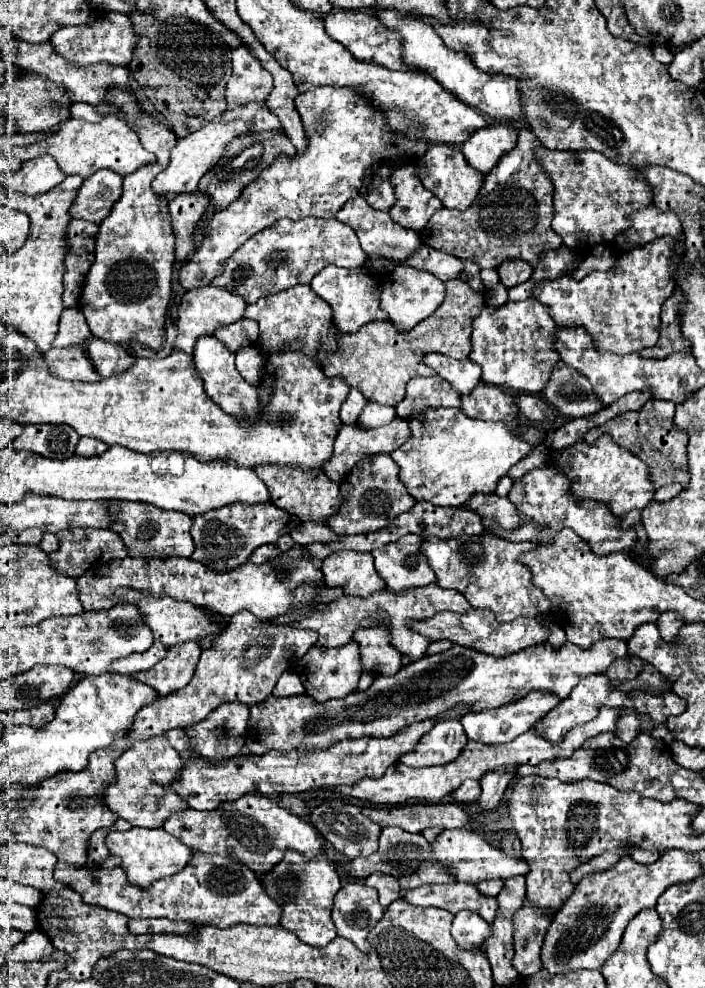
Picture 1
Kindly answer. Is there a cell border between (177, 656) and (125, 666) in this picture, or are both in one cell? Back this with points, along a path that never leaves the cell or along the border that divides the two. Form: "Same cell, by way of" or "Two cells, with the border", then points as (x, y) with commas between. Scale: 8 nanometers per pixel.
Two cells, with the border (132, 675), (152, 669), (158, 661), (163, 660), (166, 656), (167, 647)

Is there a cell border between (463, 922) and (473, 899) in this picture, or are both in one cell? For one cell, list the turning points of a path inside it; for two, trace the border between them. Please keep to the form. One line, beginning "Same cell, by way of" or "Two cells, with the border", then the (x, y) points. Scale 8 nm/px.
Two cells, with the border (455, 914), (463, 910), (470, 910), (479, 913), (489, 924), (491, 924)

